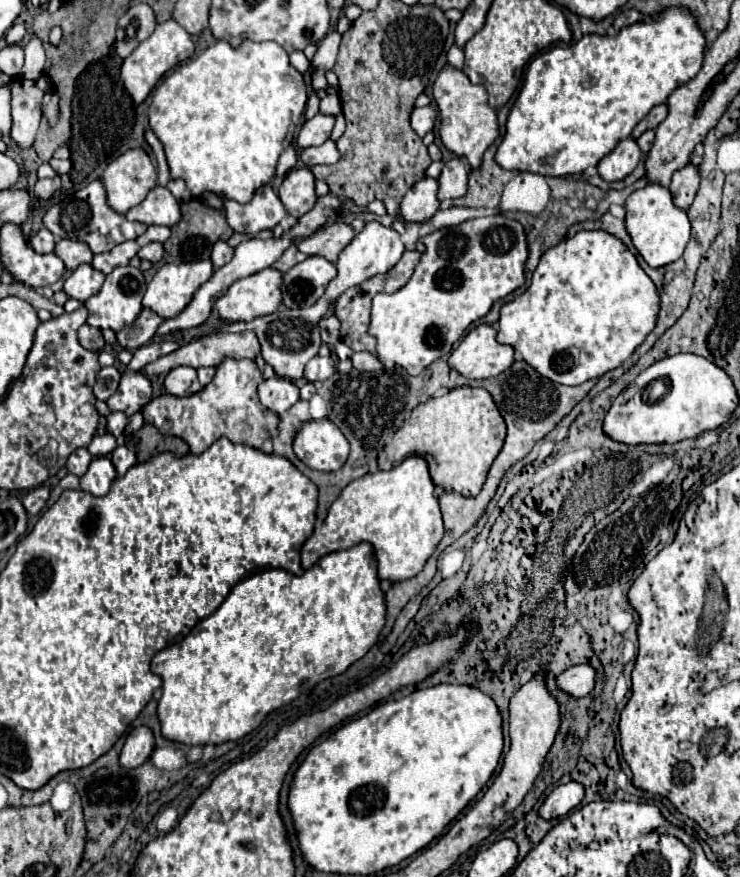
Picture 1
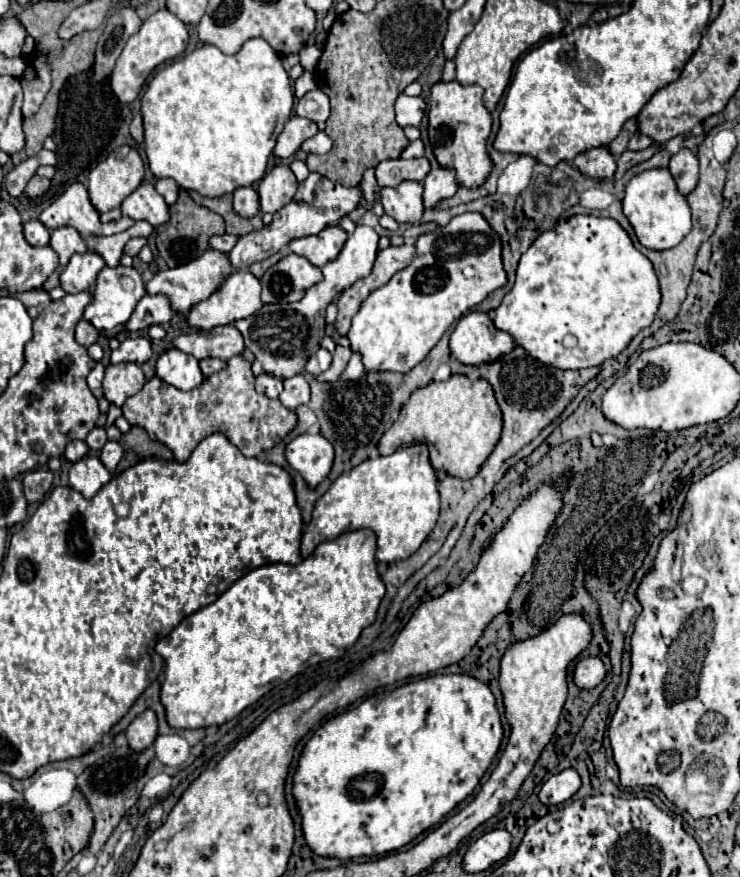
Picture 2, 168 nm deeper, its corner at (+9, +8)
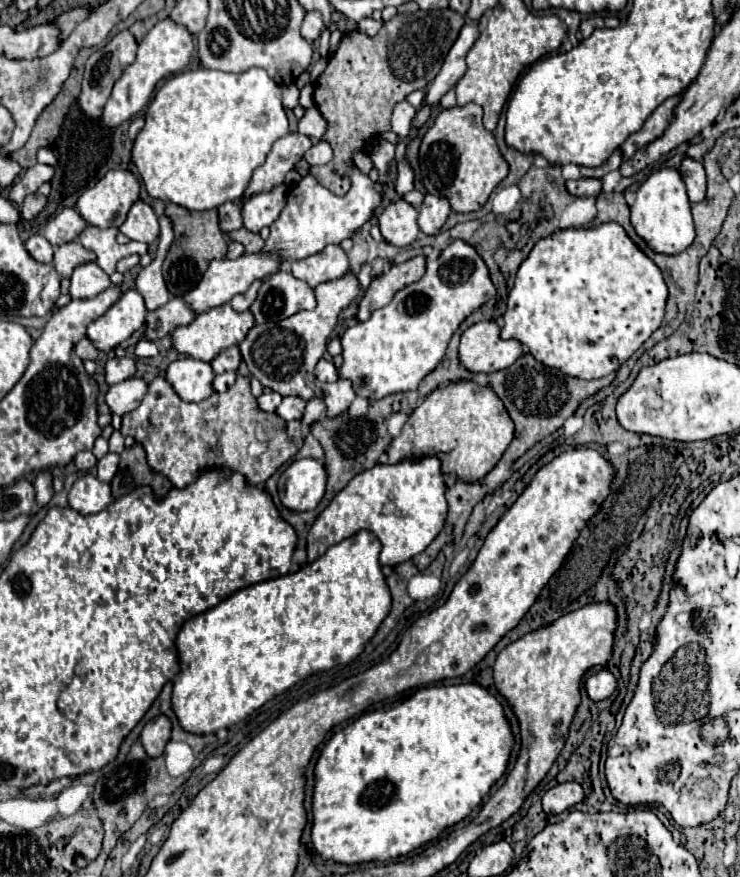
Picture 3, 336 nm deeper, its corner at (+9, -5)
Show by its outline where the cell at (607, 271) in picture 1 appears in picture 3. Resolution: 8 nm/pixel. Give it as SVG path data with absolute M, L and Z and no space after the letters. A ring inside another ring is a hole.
M599 224L595 228L567 228L567 230L557 230L551 236L539 240L531 254L527 256L527 260L519 266L517 270L517 278L515 278L515 286L509 292L507 298L507 312L503 314L503 328L501 328L501 338L503 340L519 340L525 350L541 364L561 370L567 376L573 378L581 378L581 380L595 380L595 378L603 378L605 374L615 372L621 364L627 362L627 358L661 326L663 314L665 314L665 300L667 300L667 286L663 282L663 276L659 272L659 268L633 244L633 240L627 236L627 232L615 224Z

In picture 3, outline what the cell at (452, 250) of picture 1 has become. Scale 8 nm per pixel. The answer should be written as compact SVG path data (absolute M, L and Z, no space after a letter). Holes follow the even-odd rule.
M453 240L437 260L427 258L427 272L419 282L399 290L393 300L375 310L367 322L359 322L341 336L341 378L353 382L357 396L371 400L395 392L417 390L419 382L441 362L445 348L459 324L497 294L485 260L463 242Z

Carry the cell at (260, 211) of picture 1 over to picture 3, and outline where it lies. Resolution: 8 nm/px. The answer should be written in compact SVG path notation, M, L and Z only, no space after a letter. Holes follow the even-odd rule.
M225 202L219 206L219 226L223 232L231 232L243 226L241 202Z

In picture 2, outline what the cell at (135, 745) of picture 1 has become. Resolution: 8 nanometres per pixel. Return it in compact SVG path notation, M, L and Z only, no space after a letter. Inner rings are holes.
M145 709L141 715L133 719L133 723L125 731L127 741L133 751L143 751L153 745L157 737L157 715L153 709Z

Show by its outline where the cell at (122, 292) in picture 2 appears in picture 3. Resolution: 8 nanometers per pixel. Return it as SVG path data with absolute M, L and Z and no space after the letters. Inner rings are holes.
M125 288L119 300L103 316L89 324L87 338L97 350L109 352L143 326L145 314L147 308L143 296L133 288Z

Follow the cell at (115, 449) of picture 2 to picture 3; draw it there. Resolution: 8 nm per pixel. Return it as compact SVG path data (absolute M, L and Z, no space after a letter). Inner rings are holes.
M107 454L97 464L97 470L99 470L97 478L101 482L111 482L115 472L117 472L117 468L119 468L119 454Z

